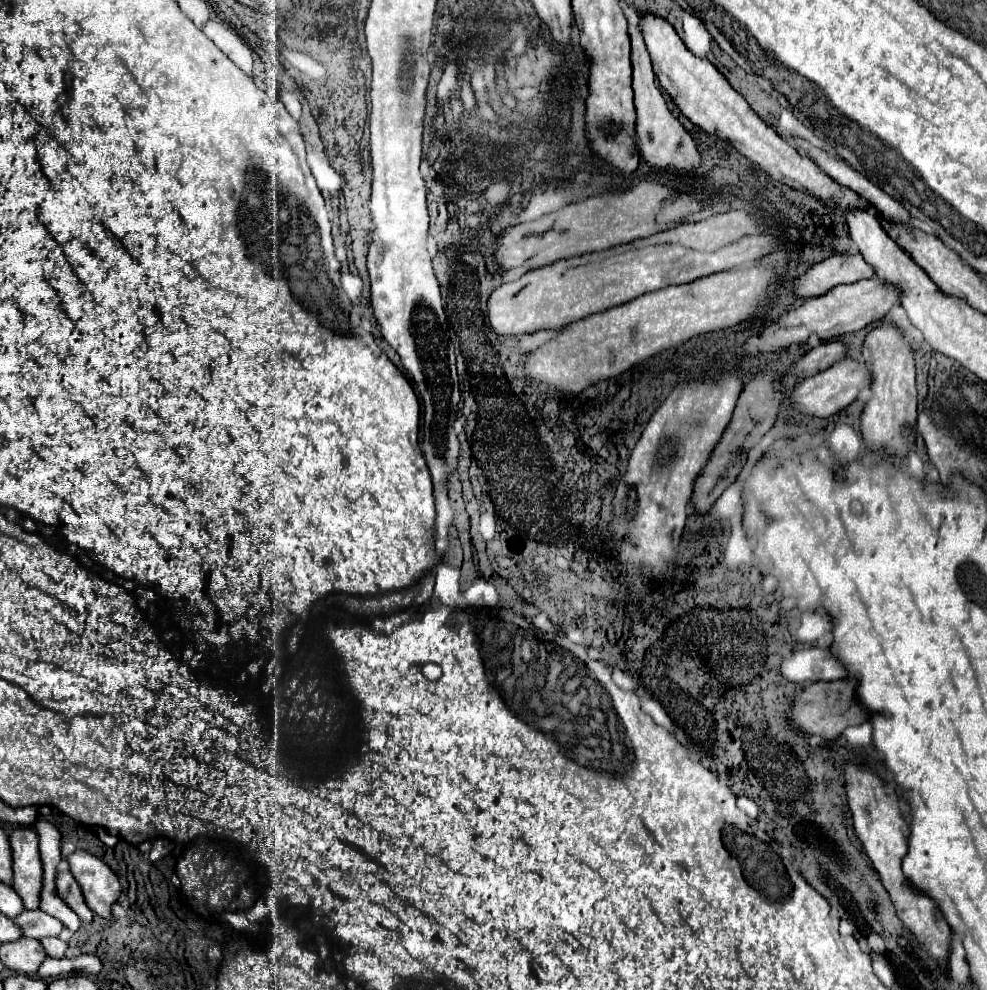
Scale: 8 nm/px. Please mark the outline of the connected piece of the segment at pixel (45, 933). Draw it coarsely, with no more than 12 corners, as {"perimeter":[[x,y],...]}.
{"perimeter":[[41,909],[23,911],[13,921],[25,937],[59,935],[63,923]]}

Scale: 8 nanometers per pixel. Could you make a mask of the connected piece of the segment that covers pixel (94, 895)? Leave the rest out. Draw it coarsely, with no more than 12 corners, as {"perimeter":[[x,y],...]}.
{"perimeter":[[81,849],[67,861],[89,909],[109,919],[121,883],[101,859]]}

